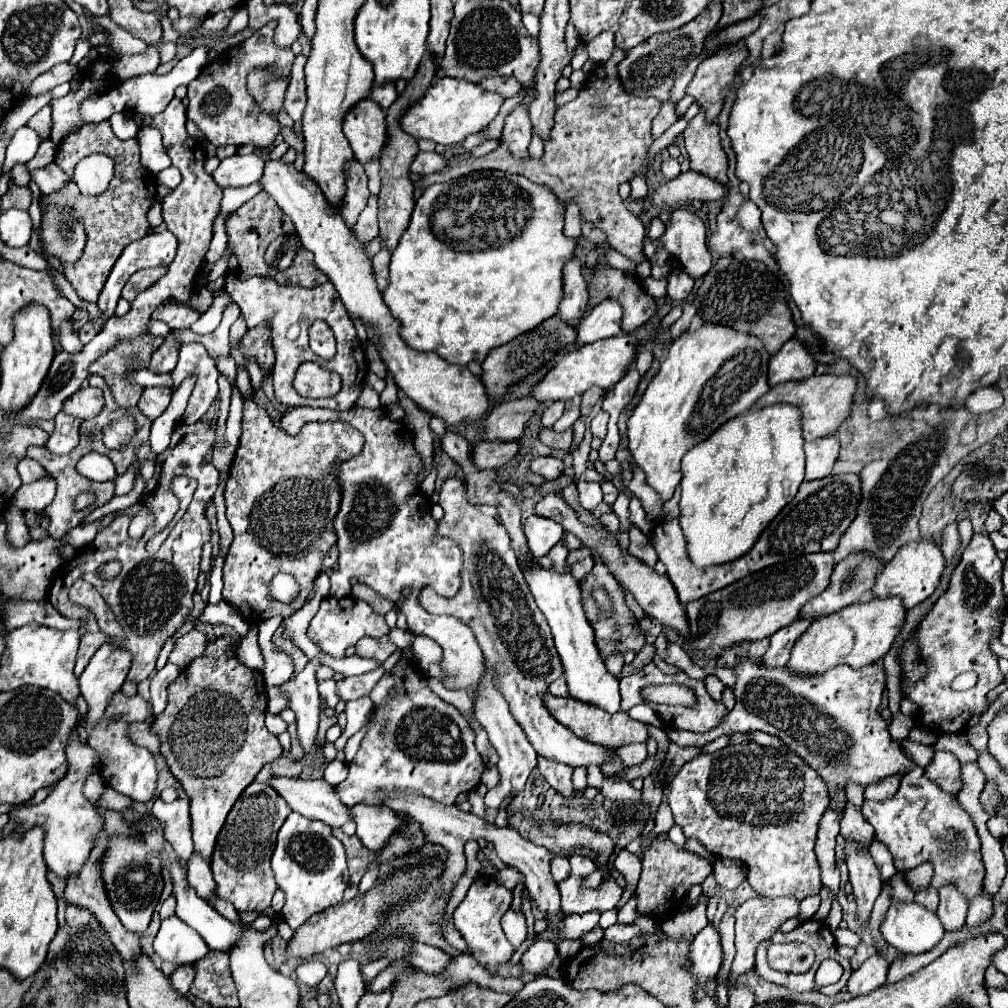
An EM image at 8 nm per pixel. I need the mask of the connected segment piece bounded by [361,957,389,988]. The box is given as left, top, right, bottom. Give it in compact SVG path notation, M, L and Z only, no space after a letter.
M385 957L380 958L376 961L372 961L361 968L361 974L365 981L366 988L369 986L369 983L377 976L377 974L383 969L389 967L389 959Z

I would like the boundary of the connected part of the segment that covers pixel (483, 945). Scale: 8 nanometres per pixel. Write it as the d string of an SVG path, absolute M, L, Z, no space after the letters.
M479 875L473 885L469 887L465 899L459 903L459 907L455 909L455 927L459 929L459 933L463 935L463 939L469 945L471 955L491 973L497 973L497 967L507 963L513 955L513 947L509 945L503 929L501 929L501 917L511 909L511 901L513 901L513 893L509 889L505 889L503 885L499 885L495 881L495 877L489 875Z

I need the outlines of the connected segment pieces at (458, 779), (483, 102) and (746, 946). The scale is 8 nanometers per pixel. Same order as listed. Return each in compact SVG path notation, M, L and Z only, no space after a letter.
M401 659L381 677L369 697L375 703L377 721L363 737L349 765L349 777L335 787L345 805L361 803L373 789L419 791L443 805L453 805L459 793L469 793L479 785L485 763L475 749L473 729L453 705L431 693L419 667Z
M441 77L425 91L425 97L417 105L413 105L409 113L405 113L401 125L409 135L417 139L423 137L451 147L455 143L463 143L469 135L483 131L497 117L503 101L505 97L481 89L477 83L455 77Z
M753 897L749 901L745 901L743 905L739 905L737 913L735 913L735 947L737 947L737 955L733 961L733 969L731 969L731 979L727 983L727 991L733 989L735 981L747 973L749 969L753 969L755 963L755 947L765 941L767 937L771 937L781 923L785 923L791 917L799 917L799 901L793 897L777 897L777 899L765 899L765 897Z

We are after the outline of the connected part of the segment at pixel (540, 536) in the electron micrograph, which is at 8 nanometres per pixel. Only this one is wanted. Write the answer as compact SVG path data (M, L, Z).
M531 515L525 521L523 529L529 543L529 551L535 559L547 555L547 551L563 537L563 527L553 519L545 519L541 515Z

